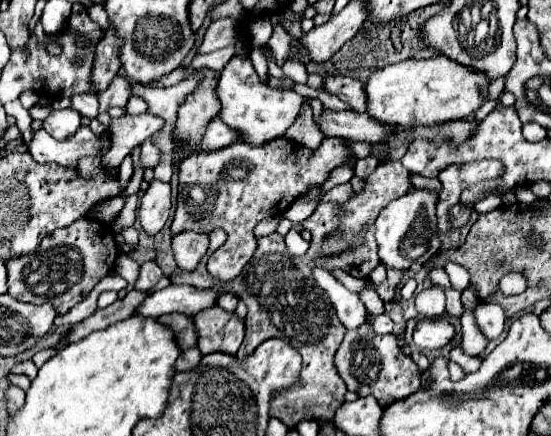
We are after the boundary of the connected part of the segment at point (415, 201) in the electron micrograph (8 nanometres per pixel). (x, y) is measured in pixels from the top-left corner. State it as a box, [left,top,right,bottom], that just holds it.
[376,189,438,271]

